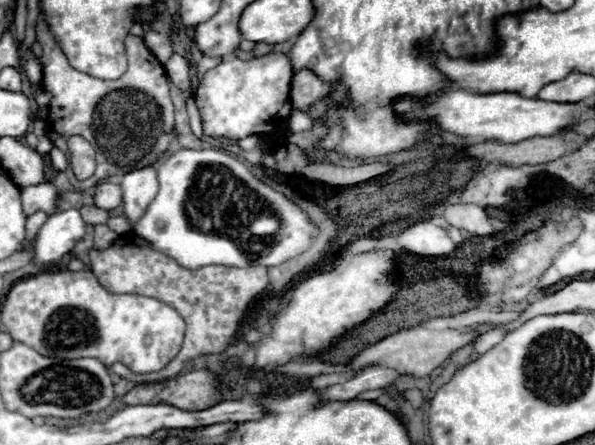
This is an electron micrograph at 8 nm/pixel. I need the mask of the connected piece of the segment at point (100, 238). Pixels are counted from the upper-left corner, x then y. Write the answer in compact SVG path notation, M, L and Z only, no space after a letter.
M98 225L96 227L96 239L94 239L94 249L108 249L114 241L116 241L116 233L112 229L108 229L106 225Z

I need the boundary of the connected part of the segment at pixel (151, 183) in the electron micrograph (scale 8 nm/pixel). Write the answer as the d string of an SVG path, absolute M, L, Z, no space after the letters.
M158 165L144 167L140 171L130 171L120 181L122 195L124 195L122 213L124 213L124 217L128 217L128 221L132 221L132 227L144 215L144 209L148 209L152 197L156 197L156 193L158 193L156 169L158 169Z

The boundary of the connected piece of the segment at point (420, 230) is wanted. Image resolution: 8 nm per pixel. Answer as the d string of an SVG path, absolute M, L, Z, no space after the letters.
M430 217L426 221L418 221L410 227L406 227L398 237L398 245L404 247L410 253L422 255L422 257L438 257L452 253L458 245L446 235L441 220Z

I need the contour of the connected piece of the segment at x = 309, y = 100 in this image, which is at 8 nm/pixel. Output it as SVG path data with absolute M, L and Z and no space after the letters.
M300 69L292 77L292 107L304 113L310 113L312 105L318 99L324 99L332 93L334 85L320 79L310 69Z

